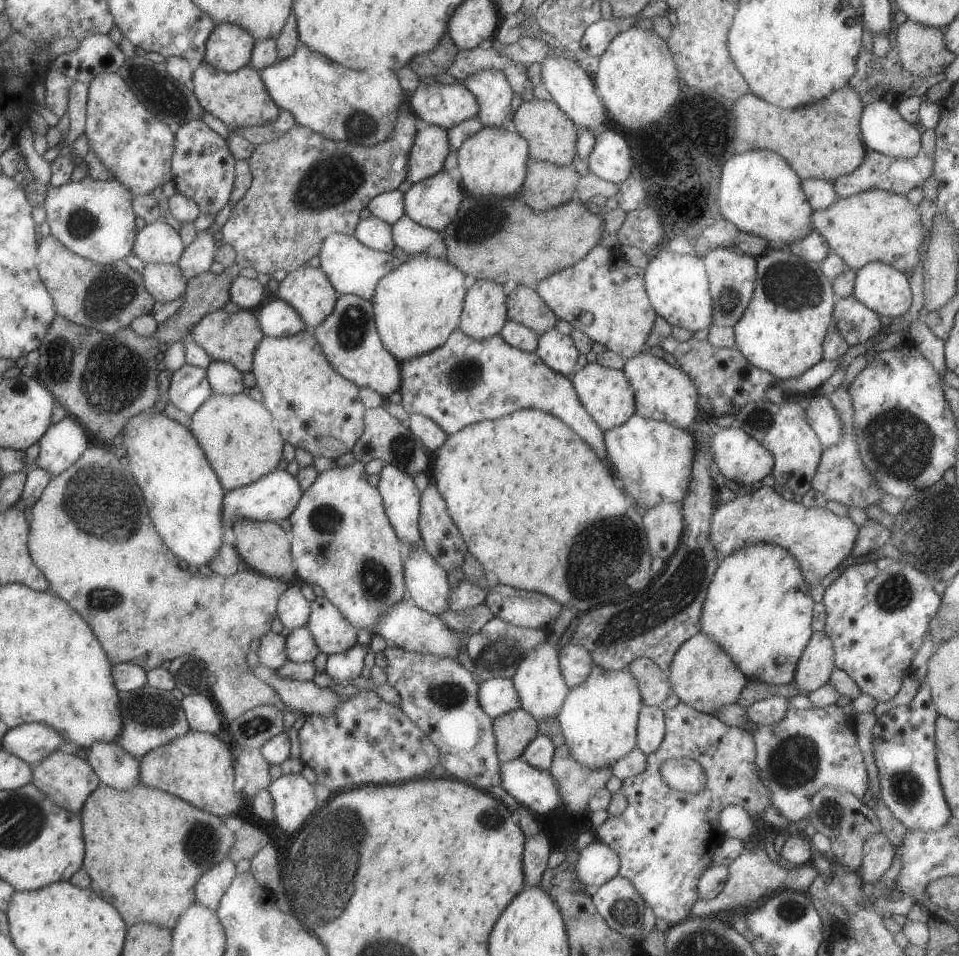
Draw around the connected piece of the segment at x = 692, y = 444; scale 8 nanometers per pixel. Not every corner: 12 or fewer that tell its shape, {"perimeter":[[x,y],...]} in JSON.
{"perimeter":[[634,413],[606,463],[641,511],[683,506],[697,442]]}

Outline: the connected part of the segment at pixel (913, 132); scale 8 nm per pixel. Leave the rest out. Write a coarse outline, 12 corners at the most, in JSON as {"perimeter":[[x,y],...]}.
{"perimeter":[[884,100],[864,107],[868,151],[912,159],[922,134]]}

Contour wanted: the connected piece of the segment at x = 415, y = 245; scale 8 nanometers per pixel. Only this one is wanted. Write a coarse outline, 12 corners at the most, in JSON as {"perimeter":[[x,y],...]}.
{"perimeter":[[408,215],[392,225],[393,241],[405,254],[426,252],[444,234]]}

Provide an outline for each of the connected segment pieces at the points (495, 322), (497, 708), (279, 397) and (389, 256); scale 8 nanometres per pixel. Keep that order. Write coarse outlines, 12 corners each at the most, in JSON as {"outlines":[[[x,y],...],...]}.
{"outlines":[[[477,279],[458,325],[474,340],[498,335],[507,318],[501,284]],[[510,678],[479,684],[478,701],[492,719],[521,709]],[[312,331],[264,336],[251,372],[286,443],[335,462],[359,387]],[[341,233],[322,242],[321,270],[340,296],[370,302],[404,262]]]}

